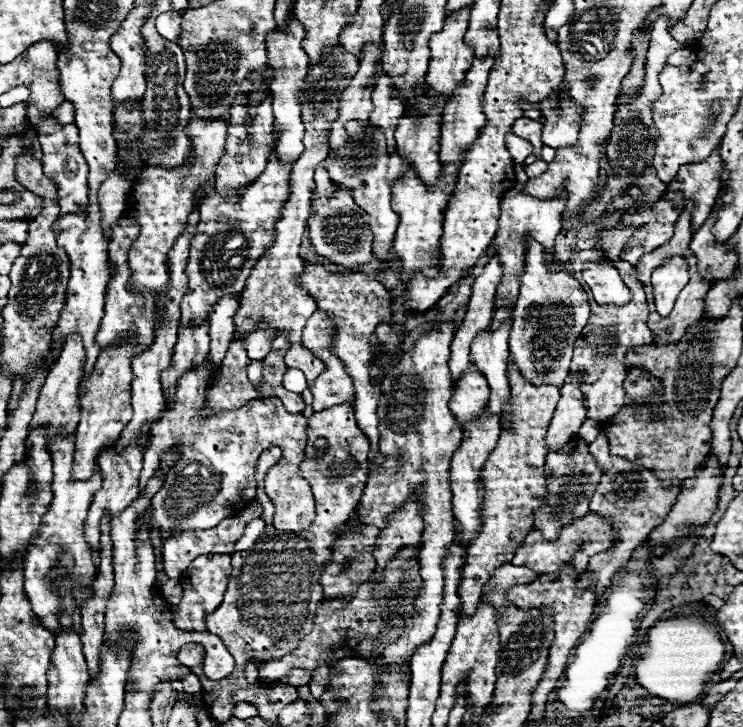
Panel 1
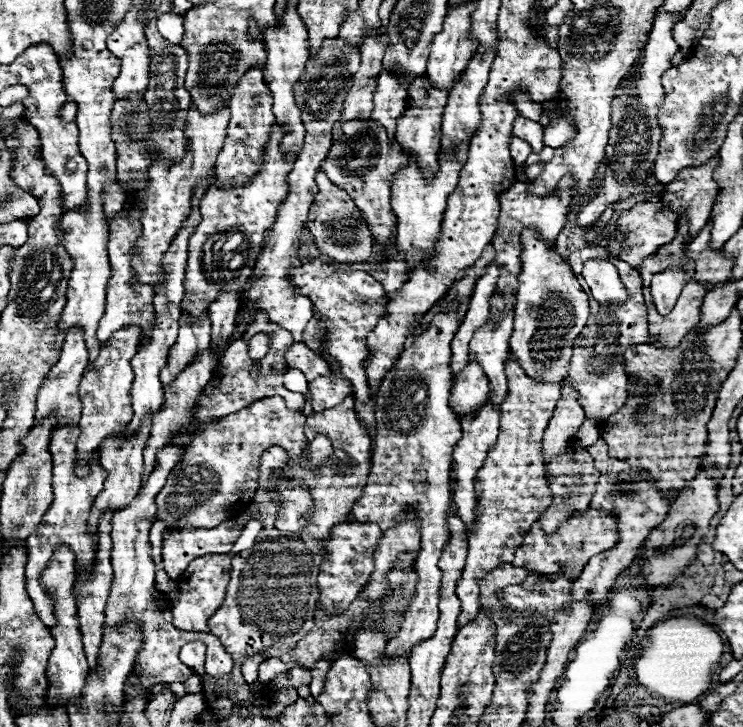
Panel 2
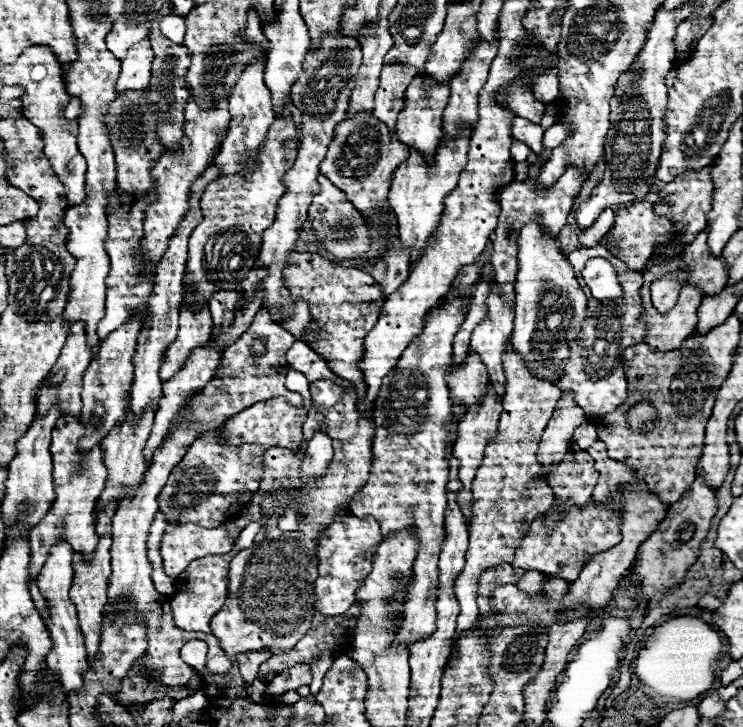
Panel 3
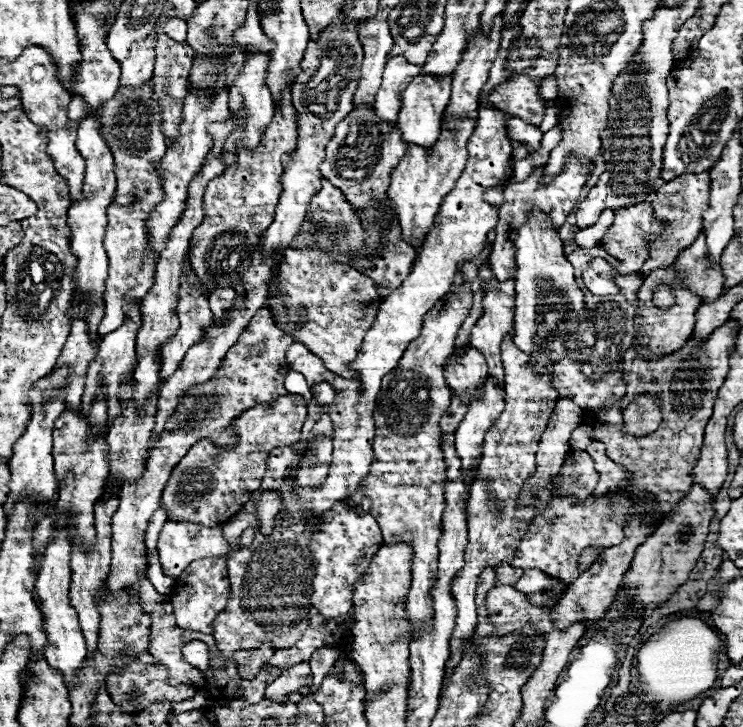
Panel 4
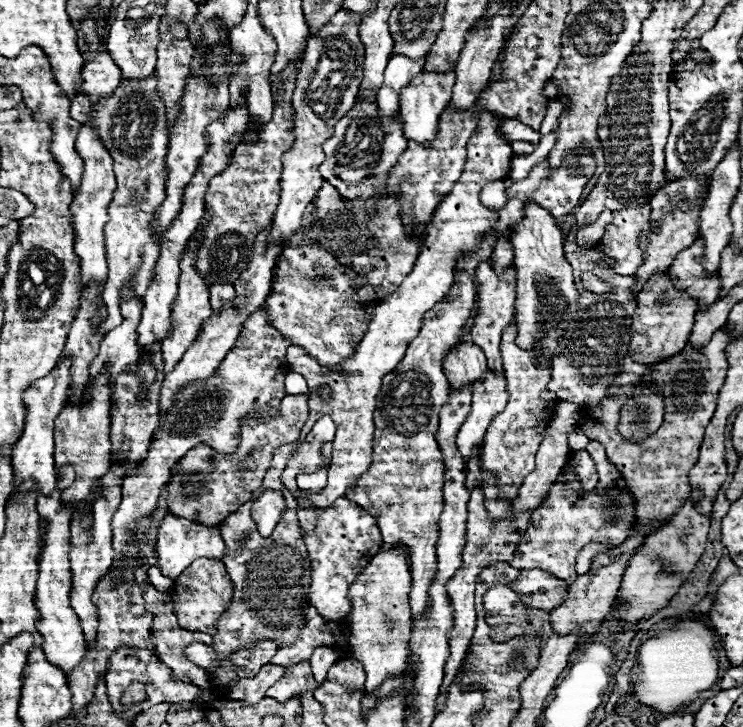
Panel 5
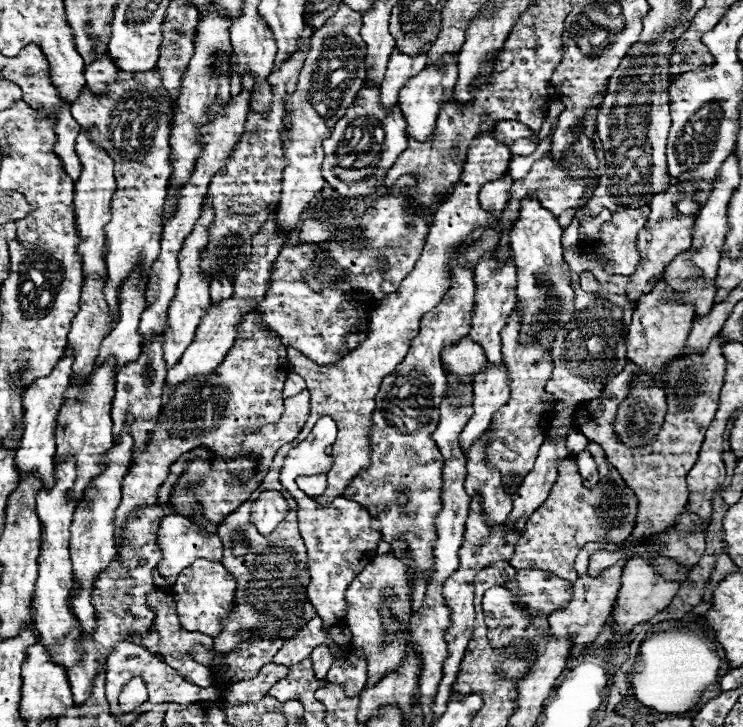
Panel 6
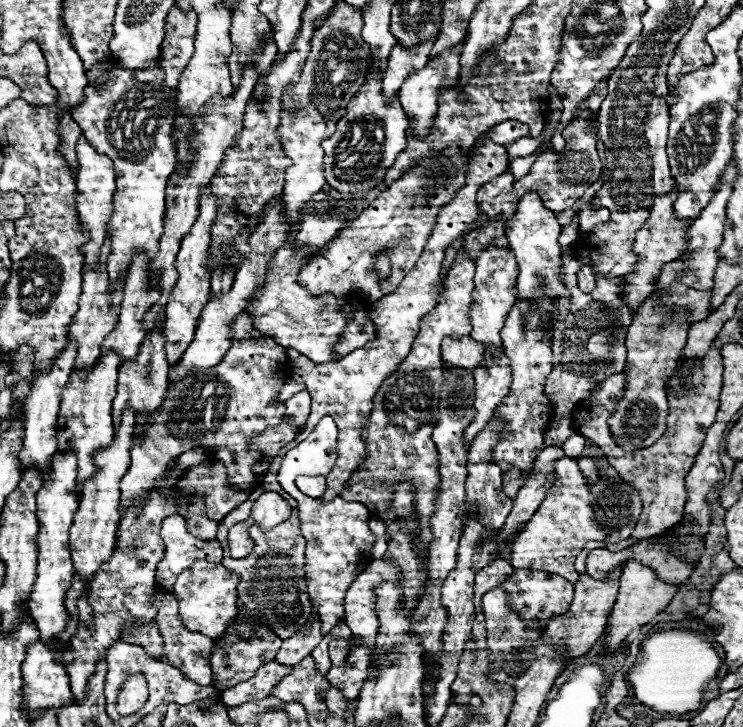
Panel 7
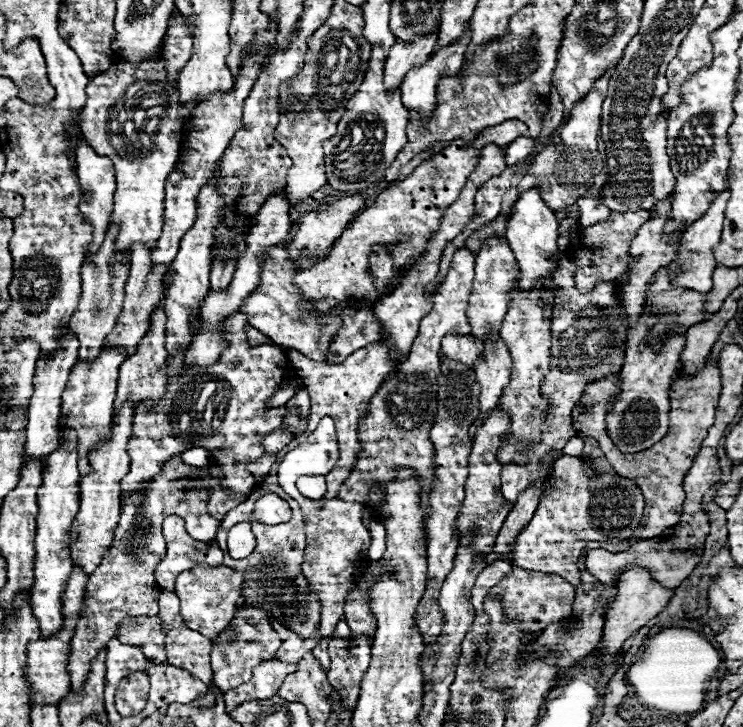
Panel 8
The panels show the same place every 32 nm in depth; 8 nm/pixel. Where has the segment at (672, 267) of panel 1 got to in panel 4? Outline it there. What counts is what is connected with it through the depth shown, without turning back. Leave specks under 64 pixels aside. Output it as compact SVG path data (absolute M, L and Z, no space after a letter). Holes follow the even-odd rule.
M658 288L654 292L654 304L658 308L670 308L674 304L674 290L672 288Z

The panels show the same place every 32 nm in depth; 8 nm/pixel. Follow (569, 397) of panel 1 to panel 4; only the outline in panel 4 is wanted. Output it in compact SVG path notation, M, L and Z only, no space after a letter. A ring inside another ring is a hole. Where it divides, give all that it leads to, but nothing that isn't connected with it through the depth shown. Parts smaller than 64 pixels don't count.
M560 398L540 440L536 472L528 478L528 484L524 484L524 492L520 492L520 504L532 504L532 496L536 496L540 488L550 488L552 478L560 472L560 464L564 464L564 456L570 452L570 434L580 426L580 422L582 408L568 398Z

